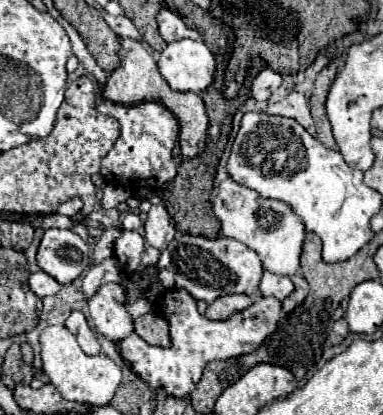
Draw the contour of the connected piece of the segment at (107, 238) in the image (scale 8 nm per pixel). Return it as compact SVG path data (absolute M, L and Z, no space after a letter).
M107 229L107 231L103 231L99 243L93 247L93 253L91 253L93 263L101 263L103 259L113 257L113 243L119 237L119 233L121 233L119 229Z

